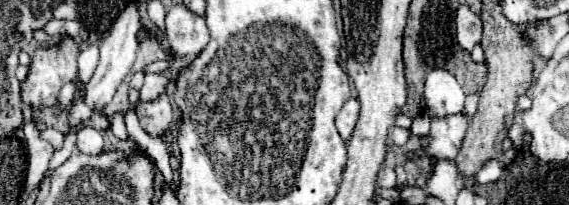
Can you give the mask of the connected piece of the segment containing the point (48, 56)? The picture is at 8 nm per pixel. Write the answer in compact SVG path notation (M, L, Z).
M63 36L59 44L43 46L37 48L31 56L31 66L27 78L21 82L21 100L33 108L33 110L43 110L55 104L57 94L65 82L73 82L77 74L77 56L79 56L79 44L71 36Z

